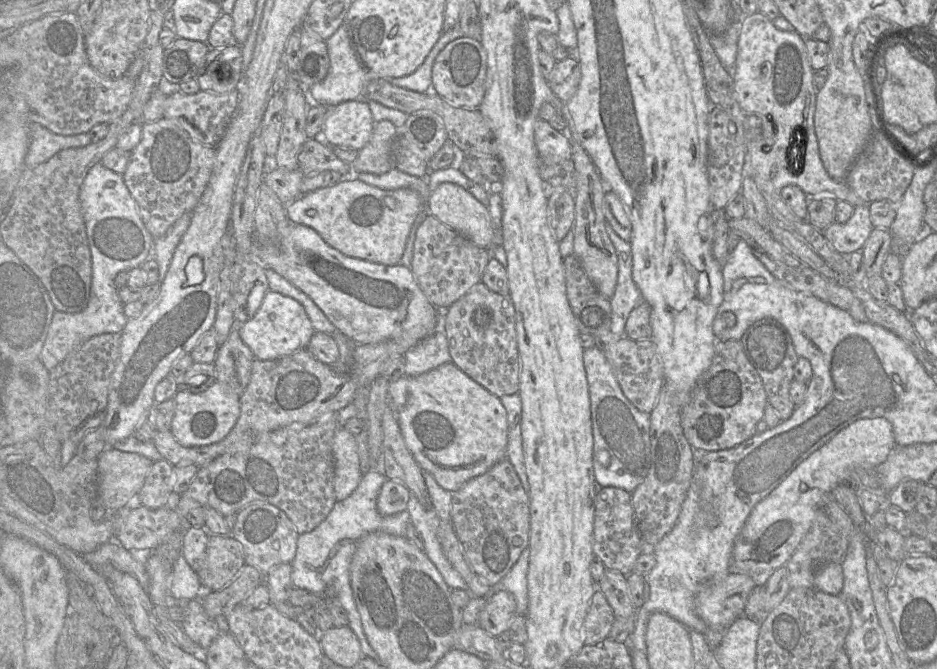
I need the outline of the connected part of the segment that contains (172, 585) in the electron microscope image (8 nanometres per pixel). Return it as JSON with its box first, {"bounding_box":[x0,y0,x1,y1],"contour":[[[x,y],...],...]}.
{"bounding_box":[169,554,205,600],"contour":[[[180,554],[173,563],[173,572],[169,581],[169,597],[178,600],[195,600],[199,599],[205,591],[197,573]]]}

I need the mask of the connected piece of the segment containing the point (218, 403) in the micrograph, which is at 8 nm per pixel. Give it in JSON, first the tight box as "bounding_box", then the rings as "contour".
{"bounding_box":[170,381,240,447],"contour":[[[215,381],[200,393],[178,390],[170,431],[174,438],[186,447],[205,446],[222,440],[234,427],[240,415],[240,395],[222,382]]]}

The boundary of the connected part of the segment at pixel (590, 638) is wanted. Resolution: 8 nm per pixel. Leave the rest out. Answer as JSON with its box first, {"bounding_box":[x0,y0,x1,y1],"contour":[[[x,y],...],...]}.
{"bounding_box":[583,589,614,645],"contour":[[[600,589],[595,590],[583,623],[585,645],[596,644],[609,636],[614,613]]]}

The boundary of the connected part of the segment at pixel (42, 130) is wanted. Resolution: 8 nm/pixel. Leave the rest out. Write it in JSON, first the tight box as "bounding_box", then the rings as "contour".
{"bounding_box":[24,124,92,169],"contour":[[[29,124],[30,142],[24,159],[25,169],[32,169],[46,162],[57,152],[68,148],[80,148],[92,143],[88,133],[59,135],[42,125]]]}

